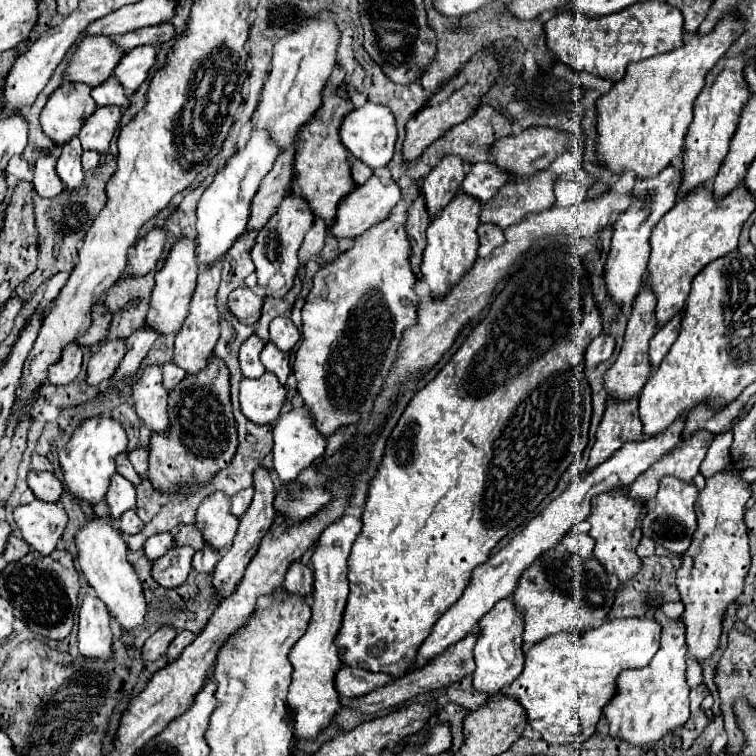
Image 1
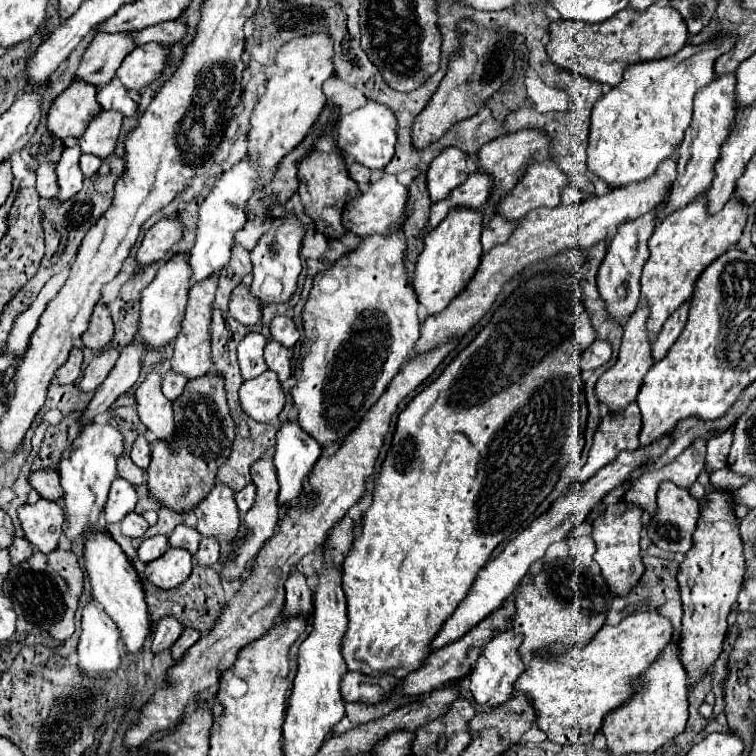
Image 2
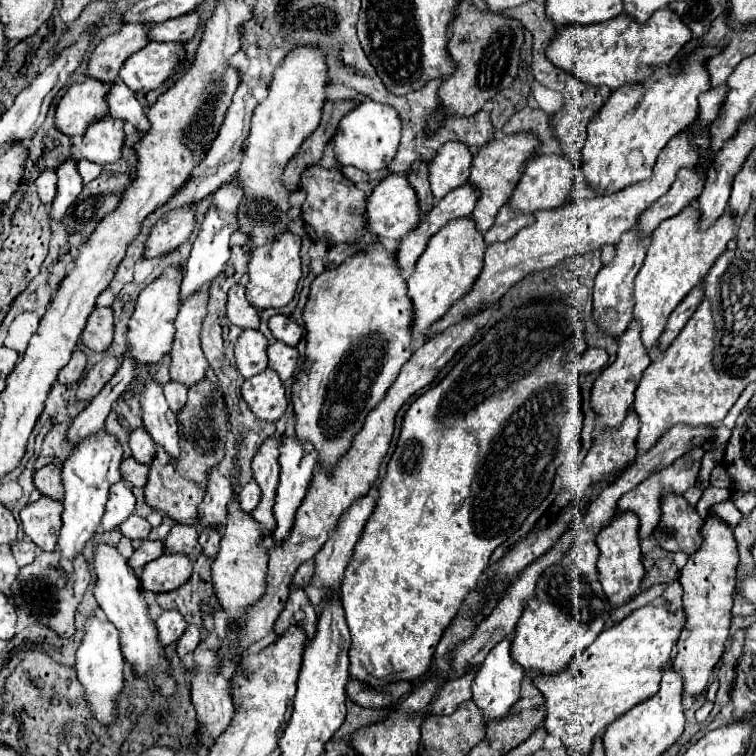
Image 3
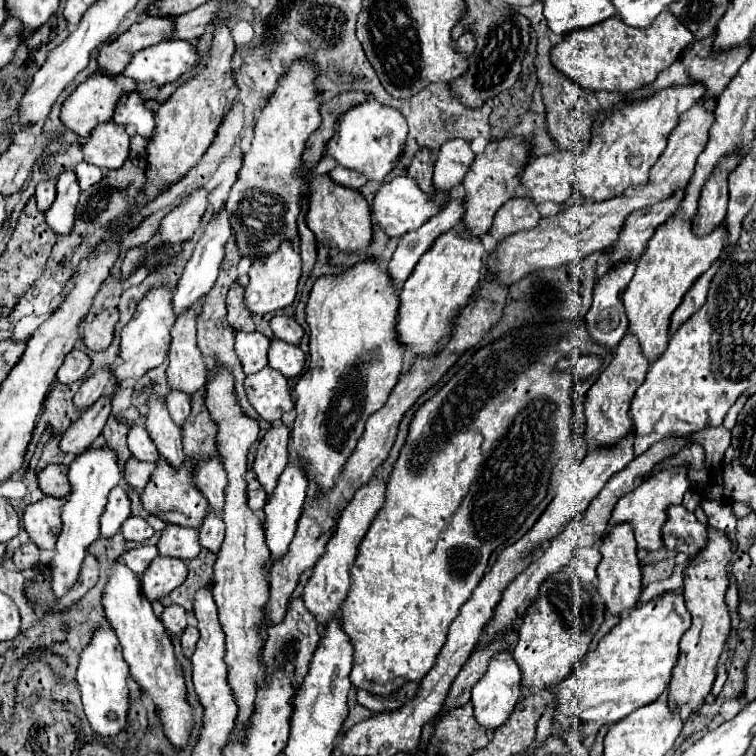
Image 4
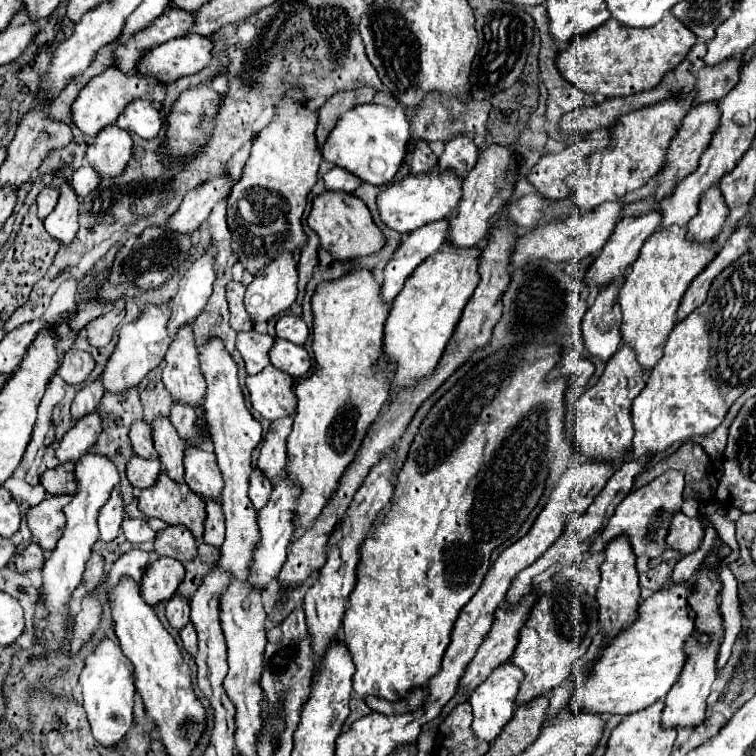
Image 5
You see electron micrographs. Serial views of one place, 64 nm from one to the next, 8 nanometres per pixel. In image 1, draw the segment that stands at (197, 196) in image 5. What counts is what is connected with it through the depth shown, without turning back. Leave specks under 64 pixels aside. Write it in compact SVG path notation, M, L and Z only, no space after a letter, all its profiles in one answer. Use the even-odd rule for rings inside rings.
M154 228L144 238L140 238L128 254L128 272L124 272L124 276L140 278L152 272L162 254L164 240L166 240L166 234L160 228Z

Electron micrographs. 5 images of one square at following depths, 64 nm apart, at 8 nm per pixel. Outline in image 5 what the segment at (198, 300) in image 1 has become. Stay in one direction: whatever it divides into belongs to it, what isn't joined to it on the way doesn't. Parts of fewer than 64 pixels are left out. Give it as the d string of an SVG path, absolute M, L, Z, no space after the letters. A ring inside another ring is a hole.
M184 324L184 328L176 332L166 354L162 380L172 394L172 400L190 404L192 408L198 408L202 404L206 394L206 380L200 370L192 324Z

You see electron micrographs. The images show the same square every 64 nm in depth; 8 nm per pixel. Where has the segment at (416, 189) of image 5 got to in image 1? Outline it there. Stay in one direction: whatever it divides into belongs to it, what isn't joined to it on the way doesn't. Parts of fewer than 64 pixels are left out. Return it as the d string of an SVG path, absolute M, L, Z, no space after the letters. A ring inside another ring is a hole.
M372 176L366 184L354 188L352 194L346 194L340 204L338 204L338 212L334 218L334 224L328 228L330 234L334 238L358 238L360 234L364 234L368 228L372 228L374 224L386 220L392 212L392 208L398 204L400 200L400 188L396 182L390 184L382 184L376 176Z

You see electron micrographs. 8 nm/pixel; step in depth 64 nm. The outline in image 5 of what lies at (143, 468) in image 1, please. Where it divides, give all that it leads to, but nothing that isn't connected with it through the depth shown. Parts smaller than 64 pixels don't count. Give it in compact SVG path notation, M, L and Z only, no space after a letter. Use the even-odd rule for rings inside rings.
M144 420L132 424L128 436L130 436L130 442L132 442L134 454L140 454L142 458L148 458L148 460L156 460L158 458L158 452L154 450L154 442L152 442L150 424L146 424Z

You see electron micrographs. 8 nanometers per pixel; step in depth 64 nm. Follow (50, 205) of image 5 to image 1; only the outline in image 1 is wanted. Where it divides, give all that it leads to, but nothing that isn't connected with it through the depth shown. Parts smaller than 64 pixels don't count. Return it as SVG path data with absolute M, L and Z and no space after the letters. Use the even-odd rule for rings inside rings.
M52 154L40 156L34 164L34 192L42 198L54 198L64 190L60 176L56 174L56 158Z

